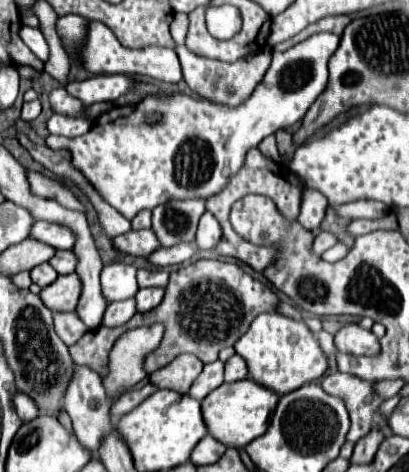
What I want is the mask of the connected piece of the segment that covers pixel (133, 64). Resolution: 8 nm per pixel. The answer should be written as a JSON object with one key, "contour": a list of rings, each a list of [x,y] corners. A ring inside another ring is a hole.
{"contour":[[[89,21],[87,25],[87,35],[85,35],[85,47],[81,49],[81,61],[83,67],[93,73],[139,73],[147,75],[165,83],[179,83],[183,79],[181,75],[181,65],[177,59],[177,53],[167,47],[145,47],[145,49],[127,49],[123,47],[113,31],[105,27],[99,21]]]}

